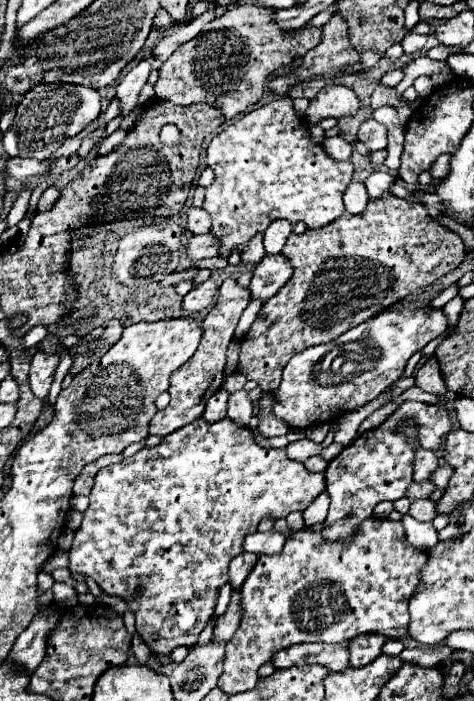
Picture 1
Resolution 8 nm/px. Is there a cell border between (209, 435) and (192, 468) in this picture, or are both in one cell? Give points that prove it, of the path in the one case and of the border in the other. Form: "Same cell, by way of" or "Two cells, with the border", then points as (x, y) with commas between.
Same cell, by way of (195, 455)

